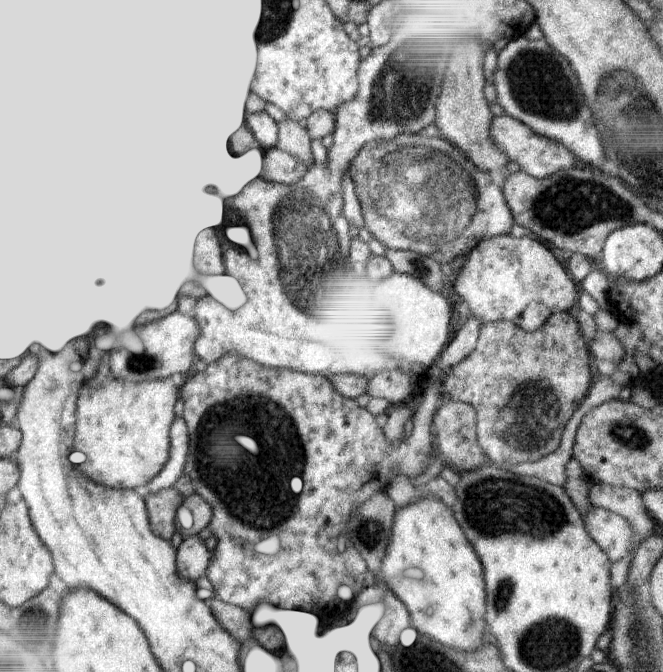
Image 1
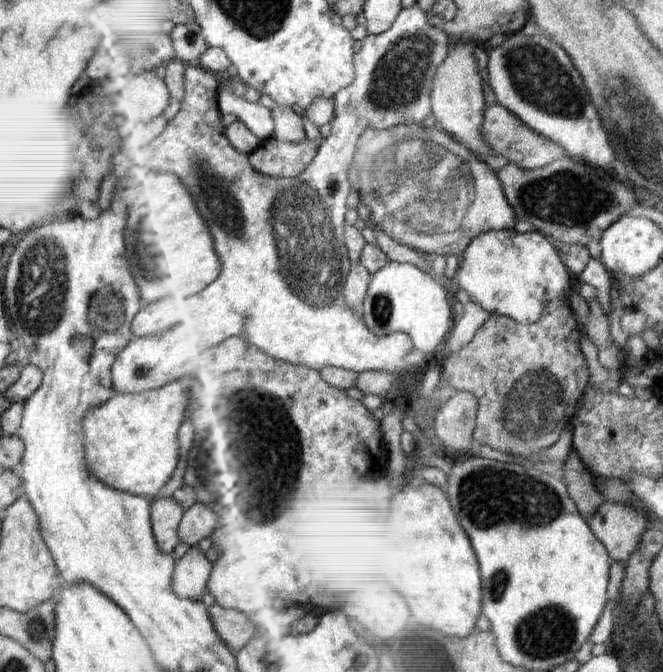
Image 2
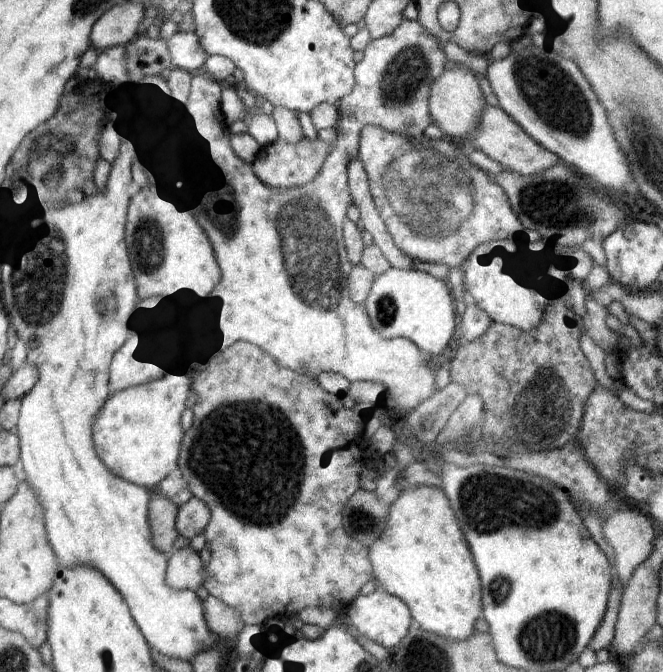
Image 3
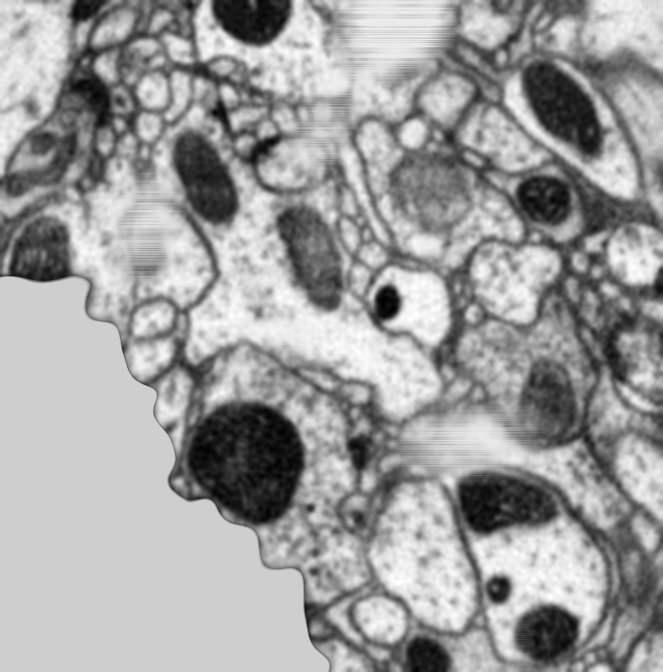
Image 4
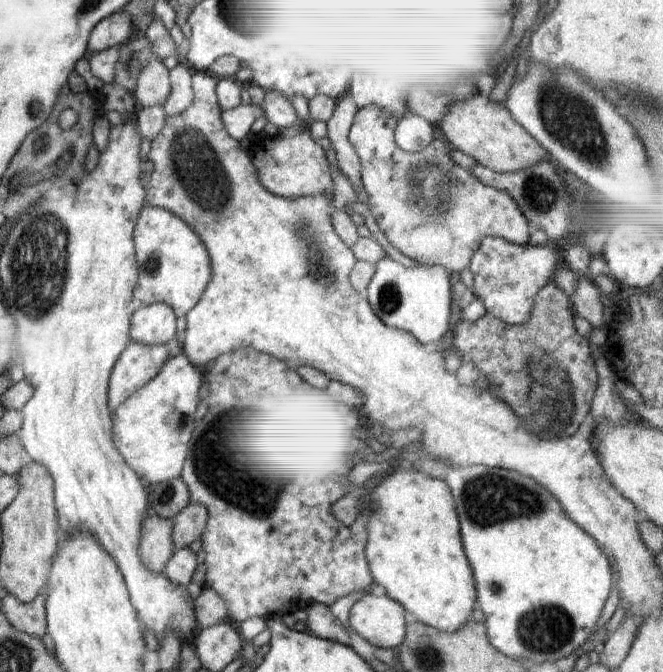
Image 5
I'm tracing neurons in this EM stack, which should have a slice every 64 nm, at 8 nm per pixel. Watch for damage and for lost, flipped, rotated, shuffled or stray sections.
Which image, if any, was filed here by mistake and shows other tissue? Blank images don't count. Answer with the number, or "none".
none

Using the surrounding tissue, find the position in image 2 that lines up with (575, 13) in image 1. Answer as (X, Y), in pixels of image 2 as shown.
(572, 5)

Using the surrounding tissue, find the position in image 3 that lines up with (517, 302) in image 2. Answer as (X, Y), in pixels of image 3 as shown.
(520, 310)

